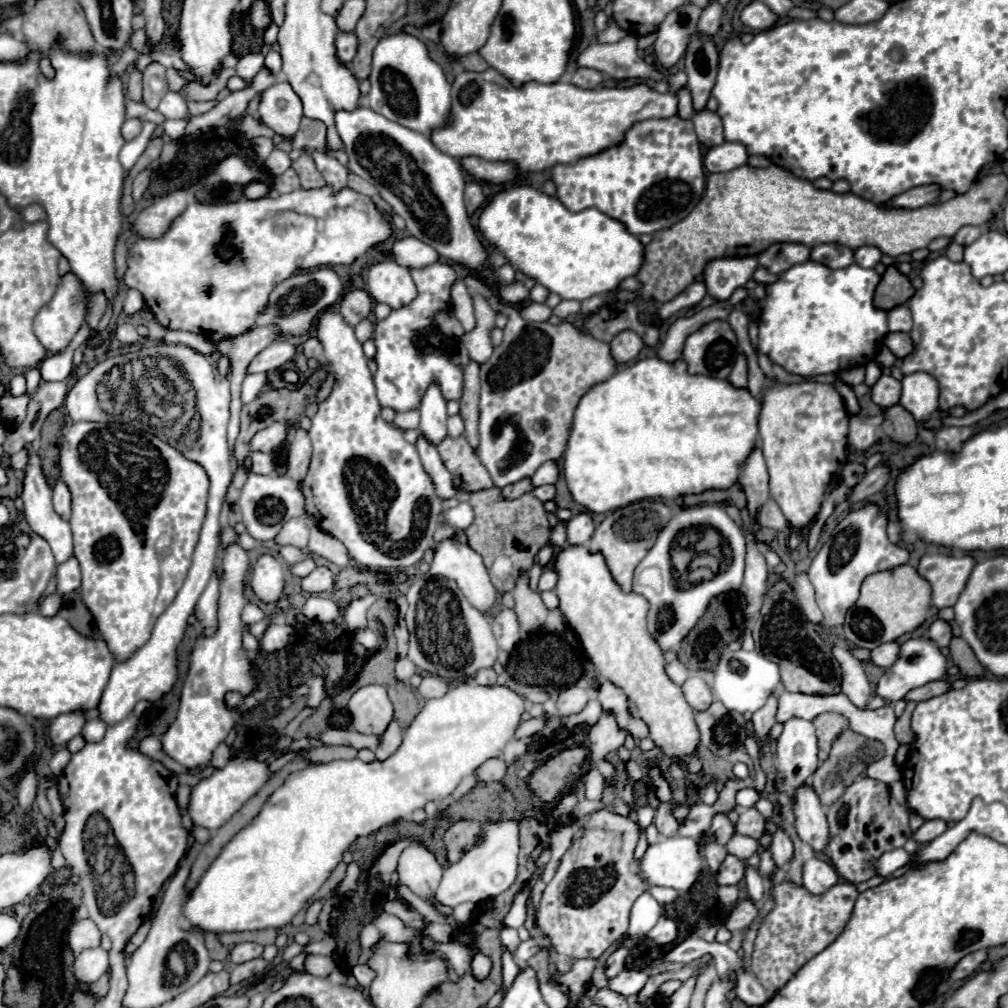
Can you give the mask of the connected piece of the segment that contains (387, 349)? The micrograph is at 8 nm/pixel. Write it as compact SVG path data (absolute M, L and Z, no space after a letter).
M432 263L426 265L422 269L410 269L410 275L418 287L418 297L412 301L412 307L404 307L404 309L392 310L392 313L384 319L378 321L376 331L374 331L374 343L376 343L376 363L378 369L374 373L374 385L378 391L378 401L382 407L392 407L394 411L408 411L408 409L416 409L420 405L420 397L424 395L426 387L432 381L438 381L442 387L442 395L450 401L450 399L460 399L460 391L462 391L462 369L456 367L448 355L422 355L422 351L418 351L416 347L416 337L426 333L428 329L434 327L434 315L442 309L448 309L450 303L450 287L456 281L456 271L448 265L448 263Z

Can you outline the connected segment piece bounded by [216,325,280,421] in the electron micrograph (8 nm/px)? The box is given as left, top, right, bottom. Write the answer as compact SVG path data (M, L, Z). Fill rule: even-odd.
M264 325L264 327L254 327L252 331L238 335L236 339L224 339L224 343L218 343L216 347L220 349L222 355L226 355L232 361L232 421L238 421L238 411L242 407L240 403L240 387L246 377L246 367L248 363L272 341L276 341L280 335L276 325Z

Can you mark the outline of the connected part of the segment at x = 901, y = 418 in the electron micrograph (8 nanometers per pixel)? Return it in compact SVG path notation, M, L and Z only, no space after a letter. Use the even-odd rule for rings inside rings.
M892 405L884 409L882 431L890 439L900 441L900 443L910 443L916 437L916 427L918 427L916 419L902 405Z

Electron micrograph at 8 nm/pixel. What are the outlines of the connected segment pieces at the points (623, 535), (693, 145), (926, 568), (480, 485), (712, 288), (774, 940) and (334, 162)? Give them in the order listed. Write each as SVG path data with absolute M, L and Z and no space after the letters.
M644 499L644 501L638 501L638 503L622 507L620 511L608 513L606 519L596 527L588 547L590 547L590 551L600 551L606 557L610 573L614 575L616 583L626 593L632 591L632 579L634 579L636 563L640 563L640 559L644 559L644 555L650 551L652 543L656 541L656 535L658 535L660 527L670 517L672 517L672 511L670 511L668 505L652 501L652 499Z
M680 117L638 121L618 145L582 157L576 165L556 165L552 179L556 183L556 197L568 211L596 207L626 225L632 235L656 233L684 219L700 201L706 185L694 125Z
M926 553L920 559L918 575L926 579L932 587L932 605L938 609L954 607L960 591L964 589L964 583L968 581L972 567L972 557Z
M460 415L448 419L448 435L438 443L438 453L444 467L452 473L452 483L458 491L476 493L494 487L474 447L464 437L464 419Z
M756 257L752 259L714 259L706 267L706 289L718 301L728 301L732 293L746 285L758 267Z
M792 883L770 885L770 891L774 893L776 907L758 929L752 953L752 973L766 991L776 993L806 961L838 939L852 915L858 891L852 883L836 883L836 887L830 887L822 895L812 895L808 889Z
M320 151L314 153L314 159L316 159L316 167L318 171L322 173L322 177L326 179L326 183L334 189L334 191L340 191L348 185L348 167L342 165L338 159L334 157L328 157Z

